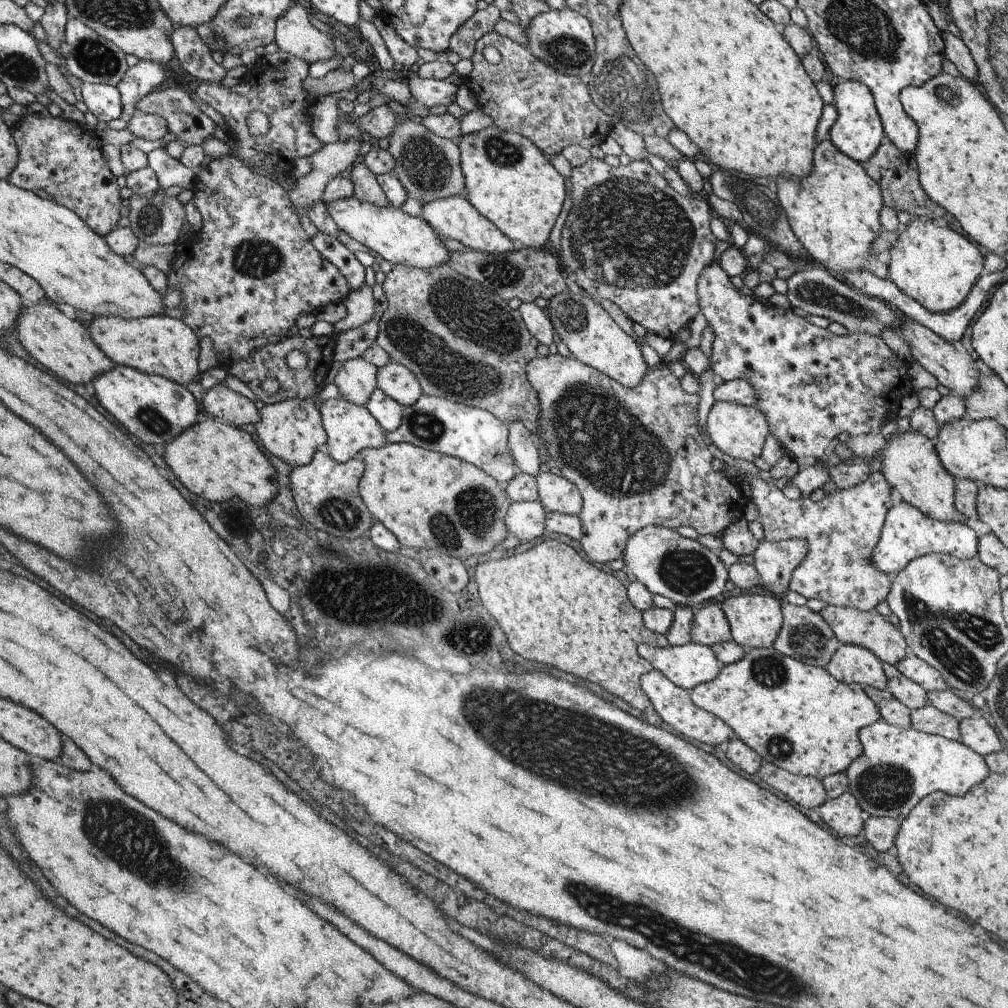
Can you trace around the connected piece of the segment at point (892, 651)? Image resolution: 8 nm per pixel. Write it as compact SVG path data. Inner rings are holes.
M829 605L823 608L820 614L841 643L855 644L867 648L884 663L896 665L909 654L904 635L887 621L887 618L880 615L876 609L863 611L854 607Z

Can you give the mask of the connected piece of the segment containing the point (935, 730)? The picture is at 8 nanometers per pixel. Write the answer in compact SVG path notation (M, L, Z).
M932 704L911 710L911 726L925 733L946 737L948 740L961 740L959 721Z

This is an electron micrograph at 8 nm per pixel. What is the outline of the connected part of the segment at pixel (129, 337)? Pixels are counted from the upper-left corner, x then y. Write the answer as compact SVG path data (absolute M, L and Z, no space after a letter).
M159 315L142 319L94 316L89 327L93 341L116 366L124 365L150 375L160 375L178 384L190 384L198 374L200 344L196 330L177 318Z

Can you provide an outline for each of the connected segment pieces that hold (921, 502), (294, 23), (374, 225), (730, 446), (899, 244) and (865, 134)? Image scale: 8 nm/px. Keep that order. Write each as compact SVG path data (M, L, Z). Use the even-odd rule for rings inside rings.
M901 432L891 434L890 438L880 440L878 446L880 451L876 452L876 457L880 456L880 462L882 464L881 473L884 478L889 482L889 485L894 490L900 492L900 496L903 496L903 500L912 504L921 510L924 514L931 516L933 519L944 522L965 522L965 519L956 510L954 506L954 493L955 493L955 479L954 477L943 467L941 460L939 459L935 445L932 443L925 434L910 432Z
M290 6L289 11L277 21L276 44L280 51L308 60L311 64L334 58L336 50L330 35L316 30L302 6Z
M354 196L326 202L325 205L340 231L362 244L365 250L376 252L392 265L402 264L428 271L429 268L443 265L450 258L451 251L423 218L409 216L393 206L378 207Z
M716 401L707 418L707 430L710 440L724 454L732 458L753 461L761 456L765 438L770 433L765 414L758 406L743 405L733 402Z
M912 218L889 250L890 279L904 294L935 313L958 308L980 278L985 256L966 236L946 226L936 226L931 219L921 222Z
M846 80L833 86L833 97L838 116L829 132L831 141L844 155L864 164L878 150L885 135L873 94L863 82Z

